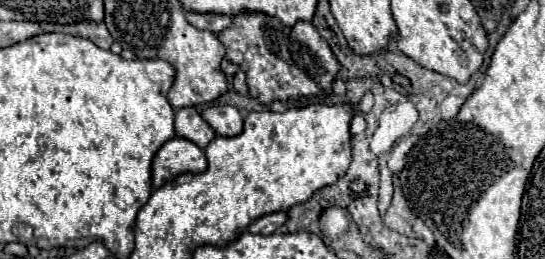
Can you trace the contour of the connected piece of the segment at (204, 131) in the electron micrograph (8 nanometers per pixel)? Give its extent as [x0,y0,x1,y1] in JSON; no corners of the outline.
[175,107,217,149]

